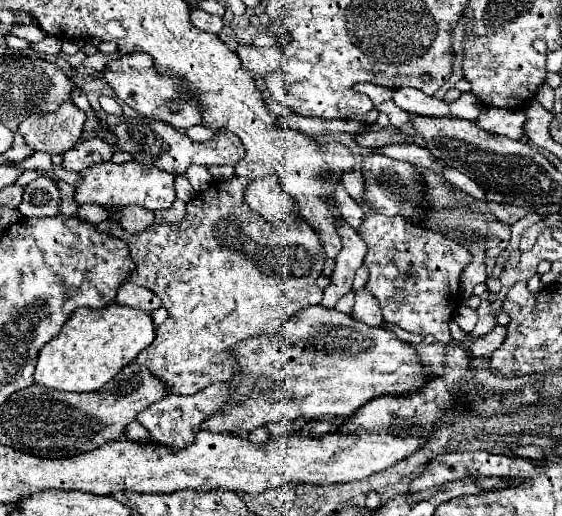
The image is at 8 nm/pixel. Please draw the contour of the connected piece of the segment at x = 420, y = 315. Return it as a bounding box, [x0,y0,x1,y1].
[359,212,471,354]

